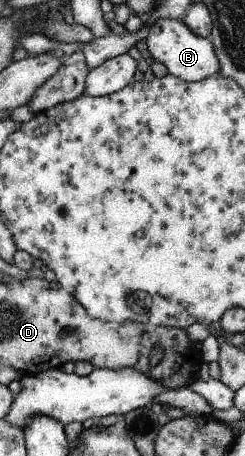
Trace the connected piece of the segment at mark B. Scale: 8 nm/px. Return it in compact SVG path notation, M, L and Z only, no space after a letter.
M158 17L147 30L146 44L154 61L162 62L170 75L185 81L208 78L219 72L219 63L210 38L205 39L190 32L183 19Z

